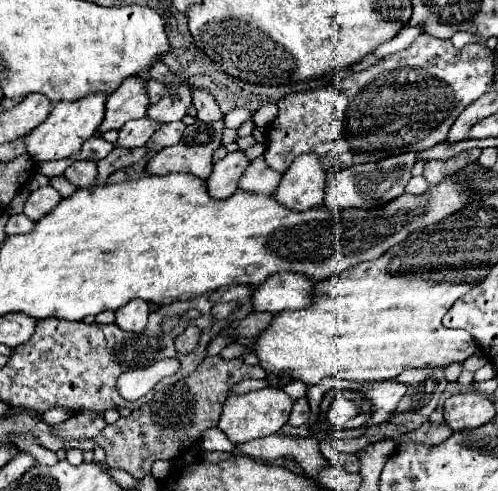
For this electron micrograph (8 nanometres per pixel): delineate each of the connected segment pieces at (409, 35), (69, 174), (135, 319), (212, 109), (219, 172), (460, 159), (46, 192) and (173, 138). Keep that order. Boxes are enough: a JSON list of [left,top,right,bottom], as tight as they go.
[[376,26,424,56],[64,162,96,188],[116,300,150,332],[192,86,224,122],[206,150,250,198],[424,148,482,184],[24,186,60,222],[152,122,186,148]]

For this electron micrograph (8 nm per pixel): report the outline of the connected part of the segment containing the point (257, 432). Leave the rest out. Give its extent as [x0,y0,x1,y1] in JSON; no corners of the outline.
[218,388,294,444]

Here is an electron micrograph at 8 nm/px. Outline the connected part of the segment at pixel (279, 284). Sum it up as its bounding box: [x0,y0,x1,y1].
[252,272,314,314]

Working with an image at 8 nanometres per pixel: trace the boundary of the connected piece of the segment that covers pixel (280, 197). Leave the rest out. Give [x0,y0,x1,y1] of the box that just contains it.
[274,154,326,212]

